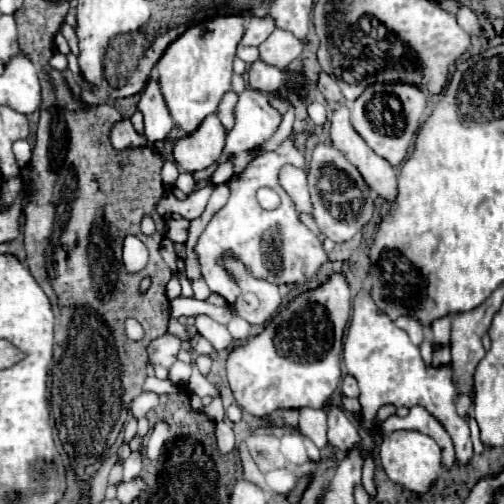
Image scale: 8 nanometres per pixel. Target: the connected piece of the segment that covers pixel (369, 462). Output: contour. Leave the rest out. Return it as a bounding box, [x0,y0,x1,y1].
[363,453,375,495]

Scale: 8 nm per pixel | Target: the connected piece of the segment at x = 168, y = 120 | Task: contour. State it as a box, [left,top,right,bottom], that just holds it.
[139,81,173,143]

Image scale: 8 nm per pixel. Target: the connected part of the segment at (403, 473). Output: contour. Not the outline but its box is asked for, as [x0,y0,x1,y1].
[379,431,441,493]

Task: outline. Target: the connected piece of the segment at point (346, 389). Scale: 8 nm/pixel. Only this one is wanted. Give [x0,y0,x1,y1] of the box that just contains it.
[341,375,359,397]

